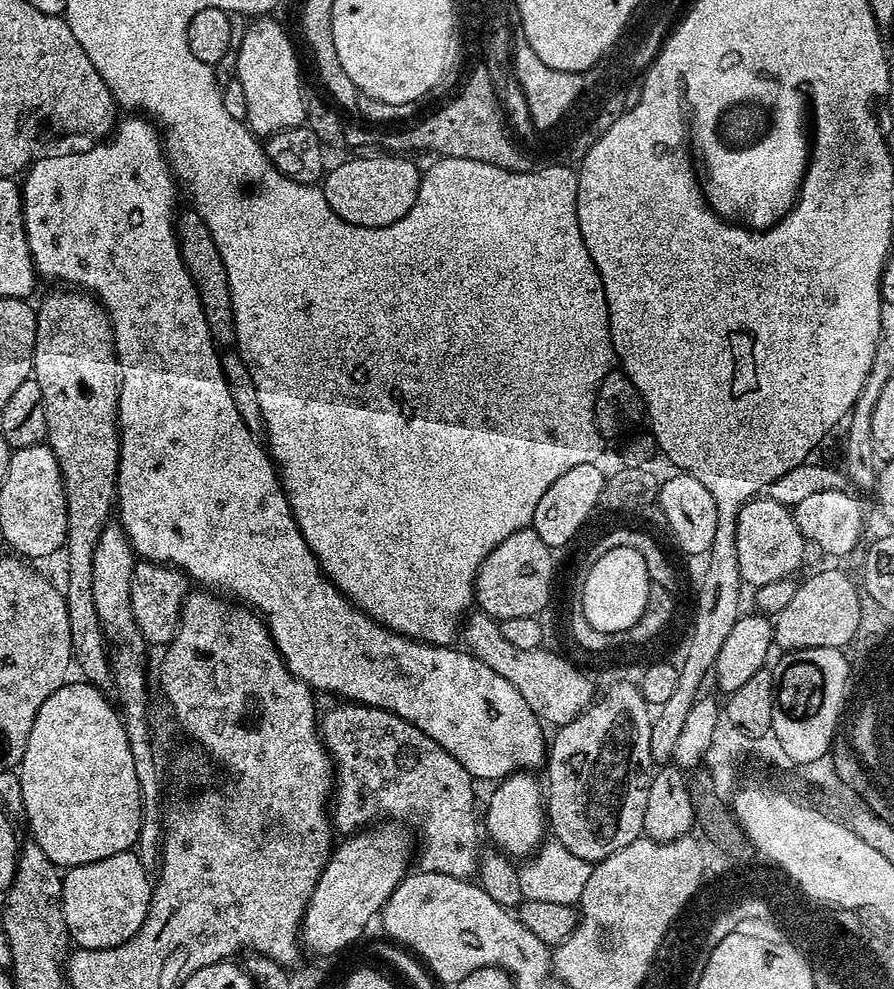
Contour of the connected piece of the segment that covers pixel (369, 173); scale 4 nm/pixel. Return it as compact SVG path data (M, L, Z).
M360 154L357 160L356 157L349 158L345 164L338 166L338 170L323 177L326 202L338 218L354 226L381 228L398 222L398 218L405 216L410 206L414 206L422 175L421 169L416 169L408 160L411 159L400 154Z

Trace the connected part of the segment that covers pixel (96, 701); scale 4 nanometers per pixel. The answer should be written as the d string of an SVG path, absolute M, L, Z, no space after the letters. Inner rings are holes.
M66 682L54 690L46 702L42 702L42 710L38 710L26 742L26 754L18 765L23 815L28 816L31 839L36 841L50 862L64 870L135 849L140 839L142 815L134 754L130 754L130 742L126 738L119 711L113 701L94 685L87 682L72 683Z

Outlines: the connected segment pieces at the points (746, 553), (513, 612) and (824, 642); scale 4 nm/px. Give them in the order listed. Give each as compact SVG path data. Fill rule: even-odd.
M771 496L753 497L740 508L736 518L738 570L745 585L759 586L795 577L804 564L806 541L798 530L793 511L774 502Z
M531 526L518 530L490 552L476 575L475 603L479 611L496 621L506 618L539 617L552 596L552 579L556 576L553 549L538 538Z
M824 568L809 580L796 585L794 599L776 617L772 626L772 638L777 649L797 652L807 648L847 649L862 624L862 592L840 568Z

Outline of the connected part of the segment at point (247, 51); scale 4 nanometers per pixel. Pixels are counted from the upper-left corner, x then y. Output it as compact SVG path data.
M260 18L247 25L240 47L235 49L234 79L242 82L246 94L246 121L257 137L267 138L287 128L298 128L305 123L305 89L300 89L300 60L288 32L276 18Z

